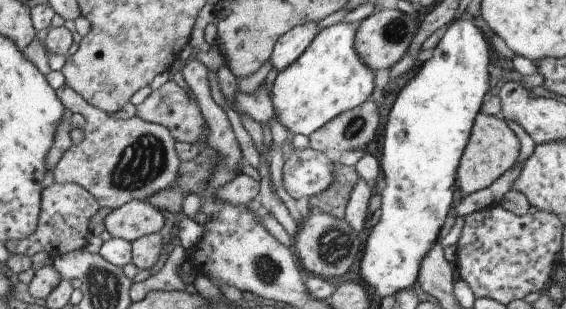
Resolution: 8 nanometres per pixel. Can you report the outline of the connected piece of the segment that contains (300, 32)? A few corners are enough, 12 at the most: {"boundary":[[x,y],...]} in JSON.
{"boundary":[[317,22],[291,28],[268,58],[279,73],[295,62],[319,31]]}

